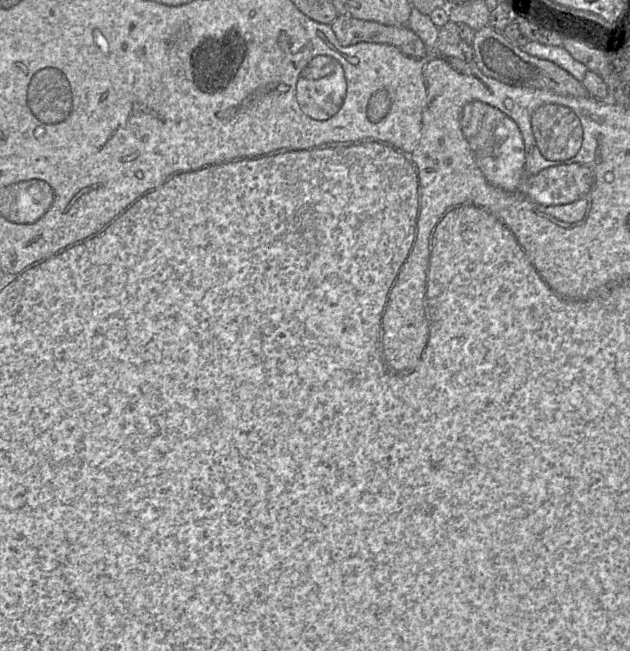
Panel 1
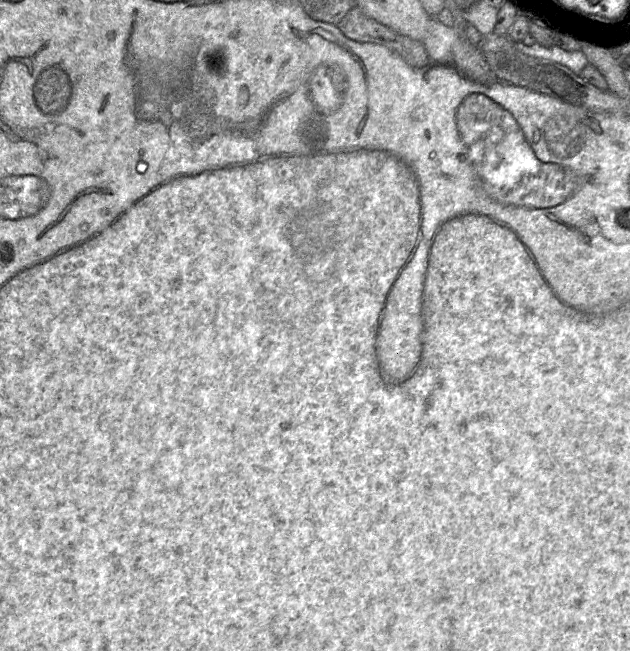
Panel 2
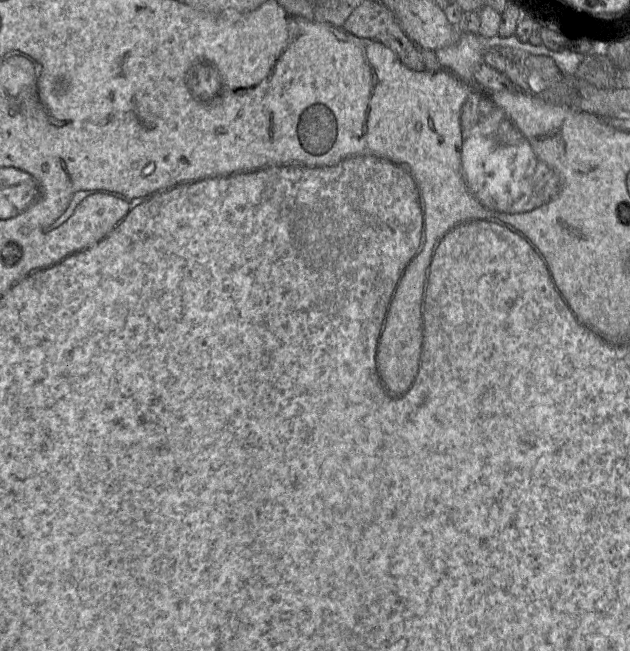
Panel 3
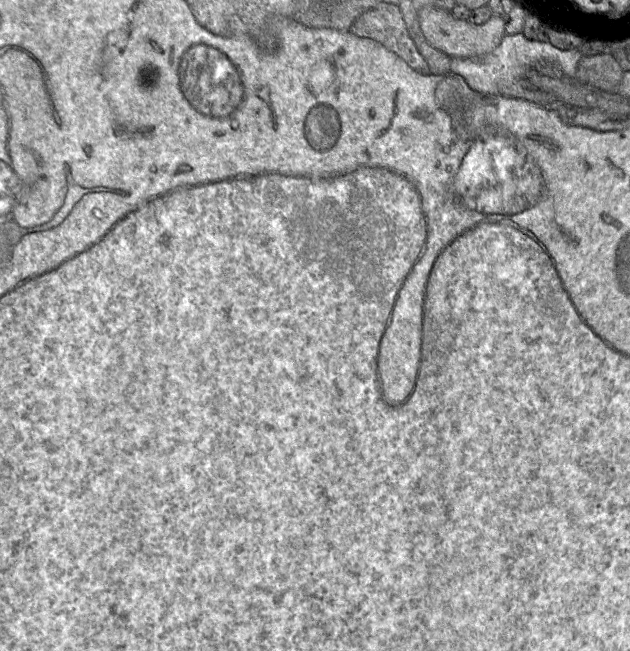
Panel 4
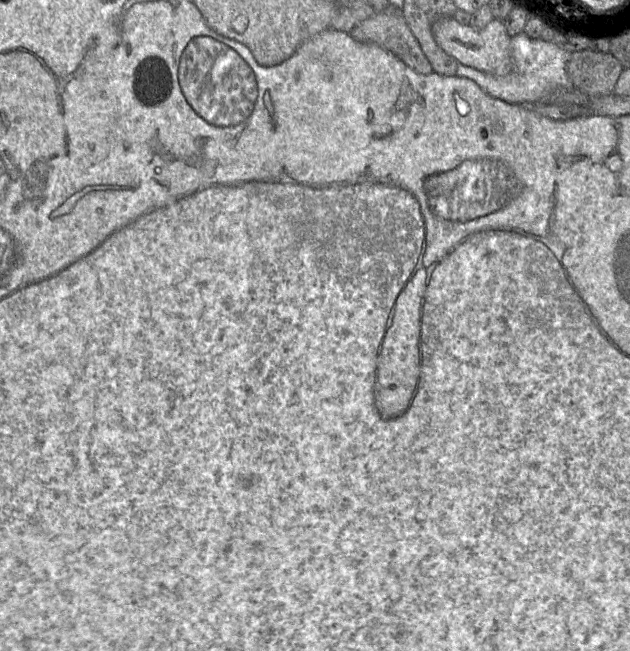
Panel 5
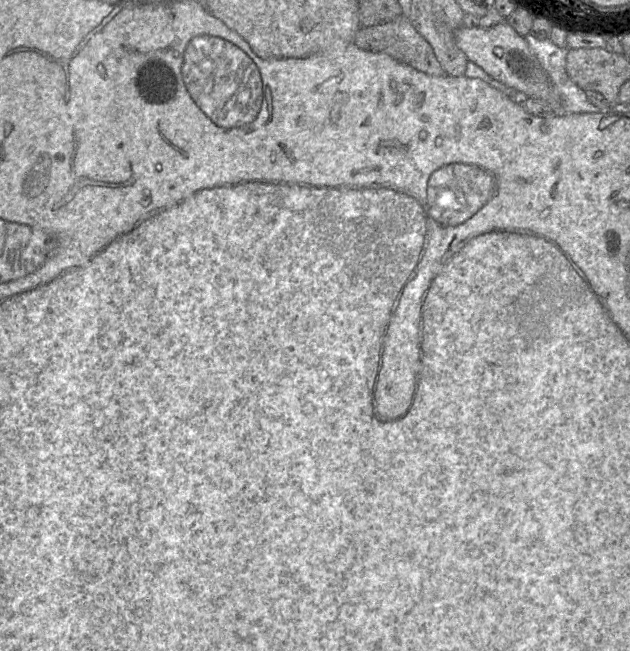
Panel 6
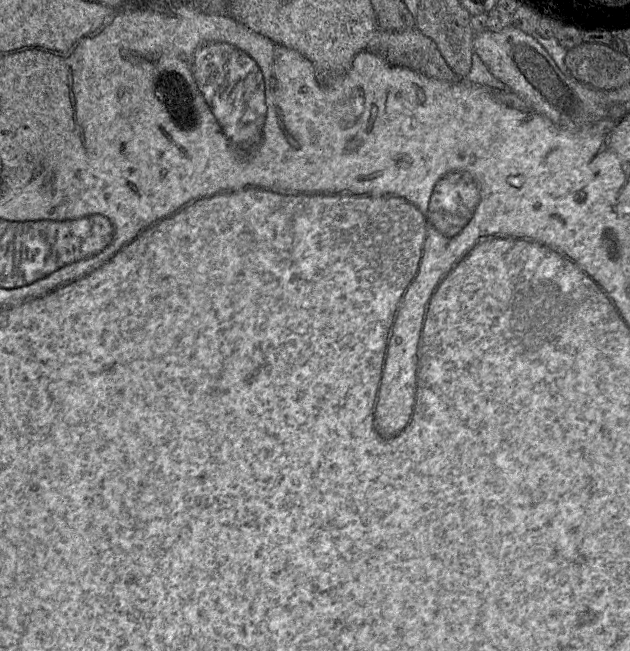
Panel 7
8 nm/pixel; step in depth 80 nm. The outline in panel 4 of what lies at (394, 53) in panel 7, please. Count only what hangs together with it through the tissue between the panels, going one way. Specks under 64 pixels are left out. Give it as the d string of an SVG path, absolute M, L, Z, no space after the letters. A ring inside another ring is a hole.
M381 1L361 14L350 27L350 31L381 43L415 71L431 74L426 60L407 30L398 4Z

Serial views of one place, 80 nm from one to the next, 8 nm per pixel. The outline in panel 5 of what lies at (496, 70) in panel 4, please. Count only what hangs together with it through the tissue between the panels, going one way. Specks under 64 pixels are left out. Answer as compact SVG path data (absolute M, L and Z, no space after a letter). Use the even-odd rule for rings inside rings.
M521 32L511 37L513 70L509 74L498 76L459 63L456 75L473 80L490 96L511 104L533 105L539 101L549 103L559 90L578 90L567 75L570 53L556 44Z

